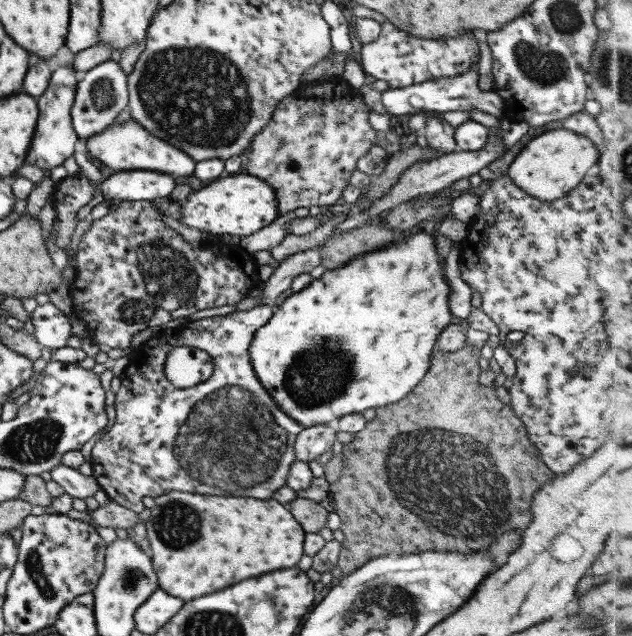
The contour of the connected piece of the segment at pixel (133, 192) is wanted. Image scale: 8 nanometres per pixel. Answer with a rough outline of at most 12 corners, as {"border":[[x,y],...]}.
{"border":[[126,170],[101,180],[102,197],[165,201],[174,179]]}

